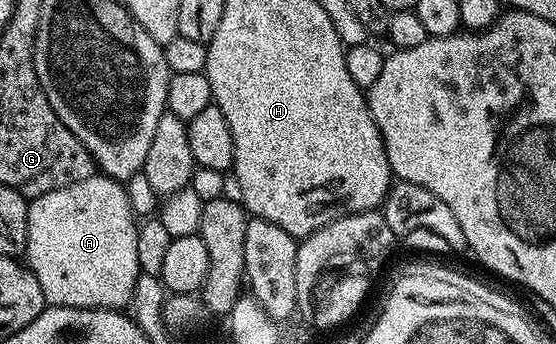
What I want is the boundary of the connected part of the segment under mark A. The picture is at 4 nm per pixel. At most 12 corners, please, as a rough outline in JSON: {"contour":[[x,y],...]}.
{"contour":[[98,172],[29,202],[49,306],[128,307],[139,222]]}

